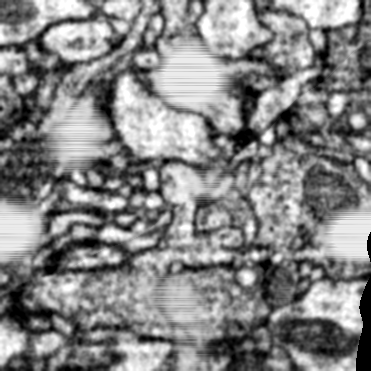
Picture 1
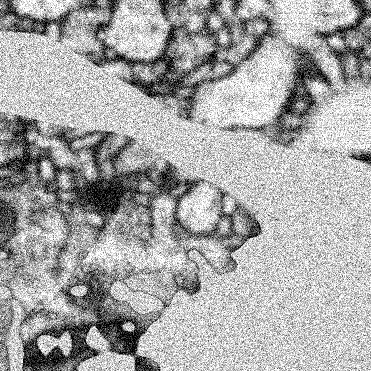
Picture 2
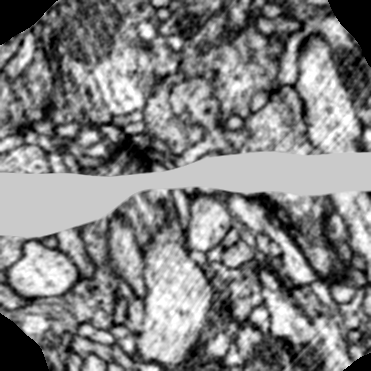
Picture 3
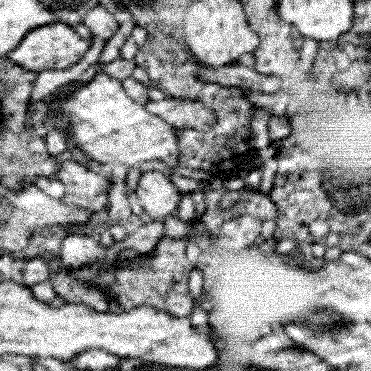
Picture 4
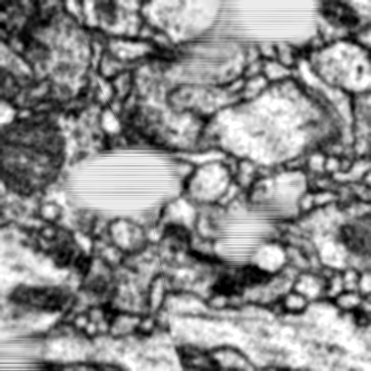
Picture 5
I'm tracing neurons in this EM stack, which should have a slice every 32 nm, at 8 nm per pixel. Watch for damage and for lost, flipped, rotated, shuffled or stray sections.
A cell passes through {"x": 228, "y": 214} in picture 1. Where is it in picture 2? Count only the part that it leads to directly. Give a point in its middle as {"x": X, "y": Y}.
{"x": 85, "y": 243}

